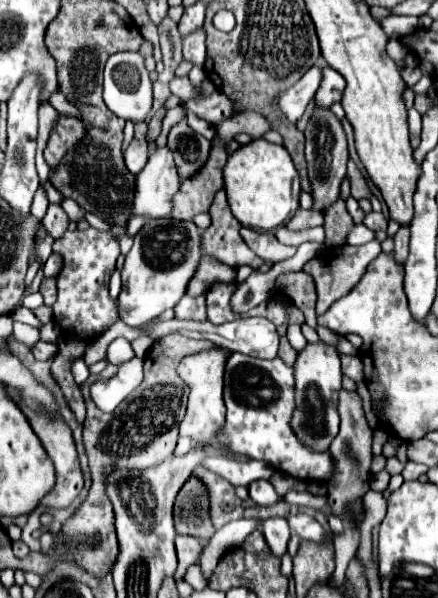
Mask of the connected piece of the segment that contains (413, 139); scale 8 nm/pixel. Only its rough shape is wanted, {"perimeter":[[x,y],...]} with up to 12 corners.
{"perimeter":[[408,110],[410,144],[420,144],[422,120],[420,112]]}

